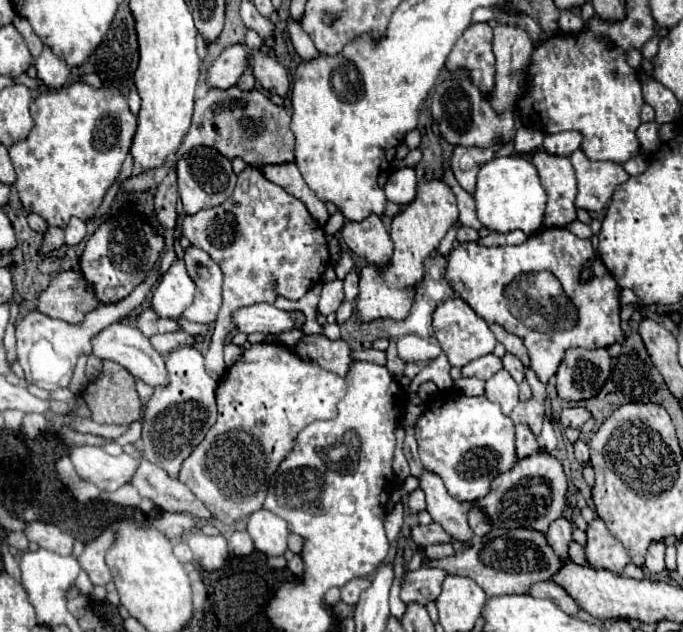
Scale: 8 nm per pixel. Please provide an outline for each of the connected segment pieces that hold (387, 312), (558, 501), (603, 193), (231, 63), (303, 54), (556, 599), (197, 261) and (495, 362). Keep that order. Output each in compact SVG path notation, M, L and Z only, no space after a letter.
M442 180L422 182L418 186L416 200L412 200L400 214L392 218L390 238L394 242L394 254L390 262L384 266L366 264L360 270L360 282L358 282L360 292L354 302L358 324L376 322L380 318L404 320L408 316L416 296L416 286L424 280L424 262L438 248L440 240L456 220L458 220L458 206L450 186L444 184Z
M534 452L528 458L522 458L516 462L516 466L500 474L492 490L478 500L478 506L484 508L484 512L490 518L492 528L532 528L538 532L546 532L548 526L558 520L566 508L570 508L568 502L570 482L564 472L562 460L558 460L552 454L546 452Z
M576 150L570 156L570 162L578 180L576 208L584 208L588 212L600 212L612 198L614 188L630 178L620 164L592 162L584 156L582 150Z
M242 44L226 48L208 68L206 86L226 90L238 82L238 78L246 72L250 50Z
M290 20L290 22L288 22L288 32L290 32L290 40L292 40L292 44L294 44L294 48L296 48L296 52L298 52L298 56L300 56L302 60L316 58L316 54L320 54L320 52L316 50L314 42L310 40L310 36L300 28L298 22Z
M538 582L538 584L534 584L534 586L530 588L528 594L534 596L534 598L546 598L546 600L554 602L560 610L564 610L564 612L570 614L570 616L576 616L576 614L580 612L580 606L578 606L578 604L568 596L568 592L566 592L562 586L558 586L556 582Z
M192 244L184 250L184 264L196 284L196 296L182 316L190 322L212 324L222 306L222 270L208 252Z
M486 354L476 358L476 362L468 362L468 366L462 368L462 376L476 376L480 380L488 380L500 368L502 368L502 360L494 354Z

